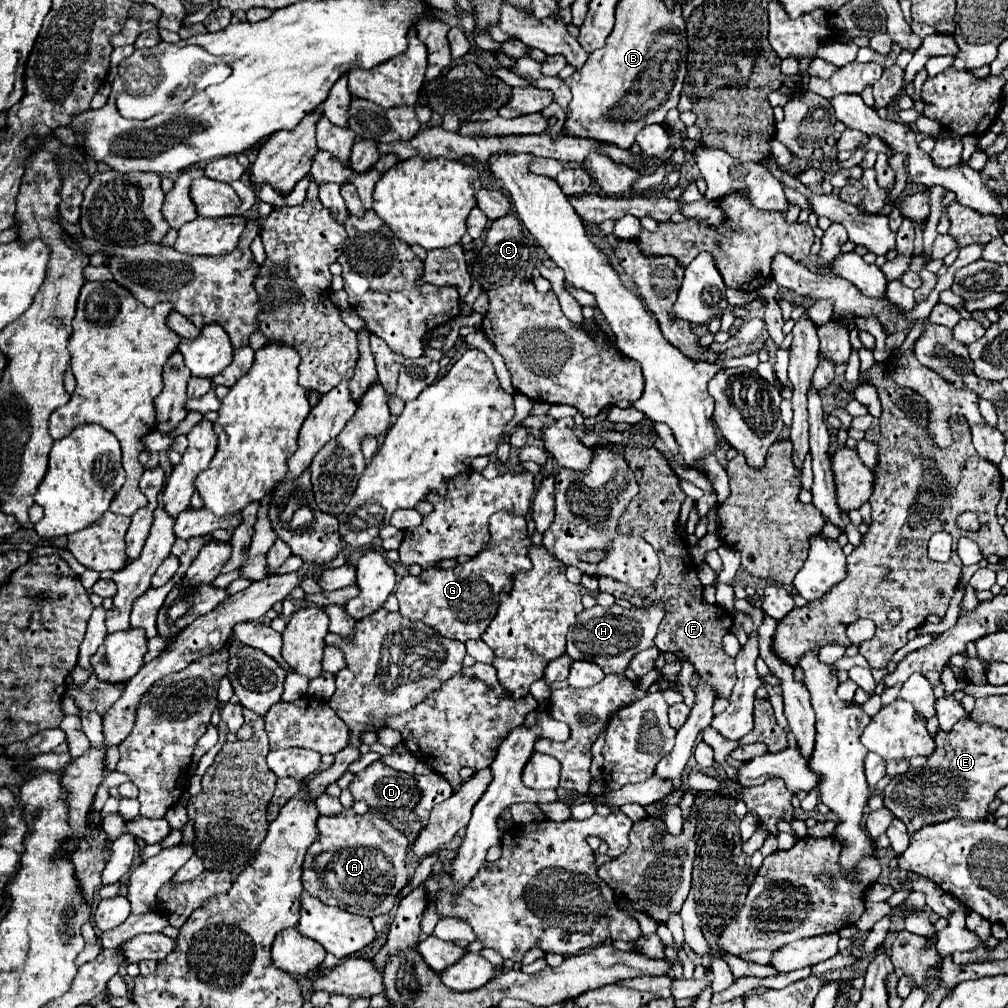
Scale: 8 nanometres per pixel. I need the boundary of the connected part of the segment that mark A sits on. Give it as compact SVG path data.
M345 808L337 816L319 816L317 818L317 840L309 846L305 862L303 862L303 888L319 898L327 906L345 908L353 914L363 914L367 918L375 918L379 914L389 914L395 906L397 894L407 884L407 868L405 858L409 850L409 840L403 832L393 828L381 814L365 812L357 814L353 808Z

